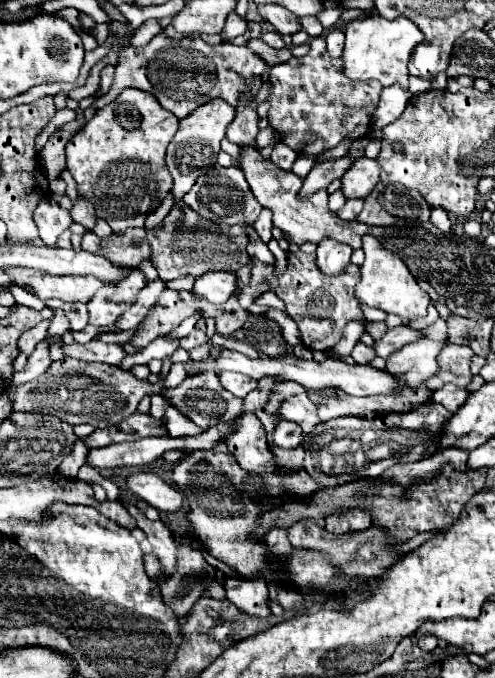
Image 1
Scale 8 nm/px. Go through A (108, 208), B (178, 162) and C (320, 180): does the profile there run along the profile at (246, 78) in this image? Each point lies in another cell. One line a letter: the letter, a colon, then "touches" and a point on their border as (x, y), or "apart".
A: touches (145, 91)
B: touches (206, 103)
C: apart

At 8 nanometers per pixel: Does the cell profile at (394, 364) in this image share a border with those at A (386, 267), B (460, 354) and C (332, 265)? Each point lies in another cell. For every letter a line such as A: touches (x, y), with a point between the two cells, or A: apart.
A: apart
B: touches (437, 362)
C: apart

